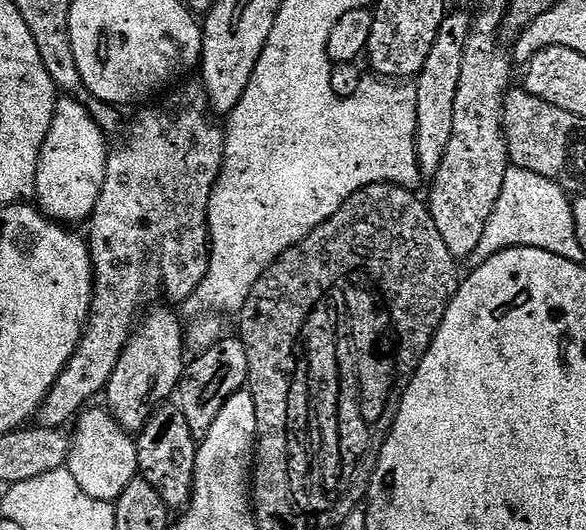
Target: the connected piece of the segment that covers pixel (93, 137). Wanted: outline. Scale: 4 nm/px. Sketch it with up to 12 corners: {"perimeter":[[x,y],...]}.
{"perimeter":[[56,100],[34,200],[75,227],[97,207],[108,138],[87,106]]}

